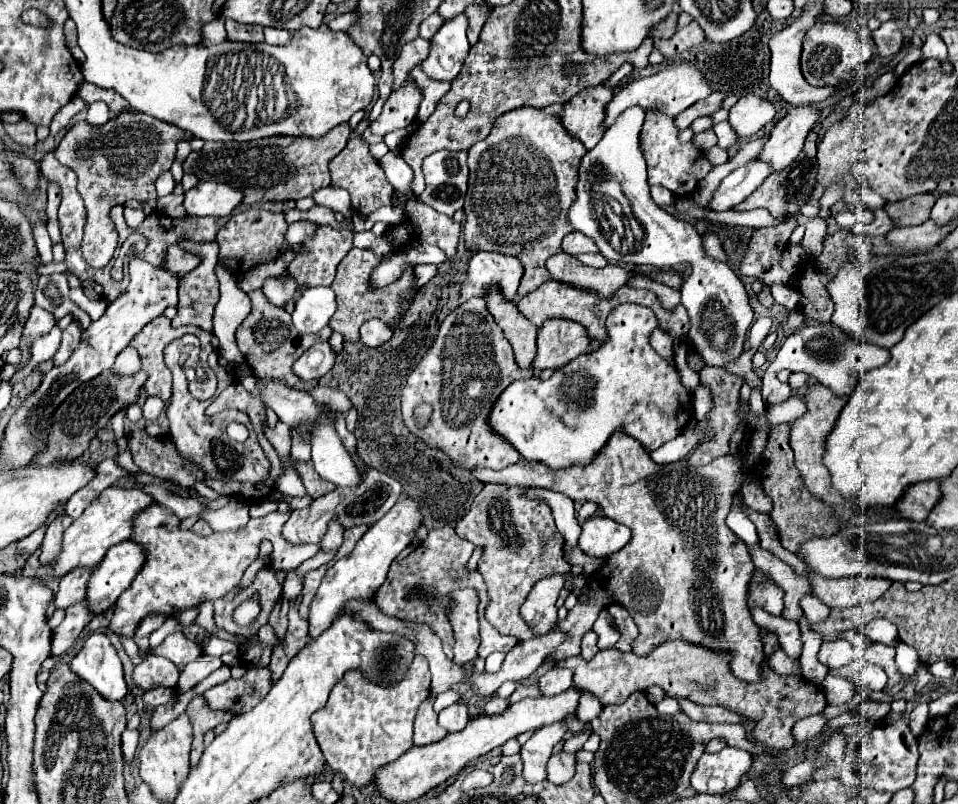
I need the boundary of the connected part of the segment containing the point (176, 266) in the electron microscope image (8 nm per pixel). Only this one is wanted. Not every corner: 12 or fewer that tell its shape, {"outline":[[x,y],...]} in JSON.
{"outline":[[170,246],[164,264],[182,276],[200,264],[200,258]]}

